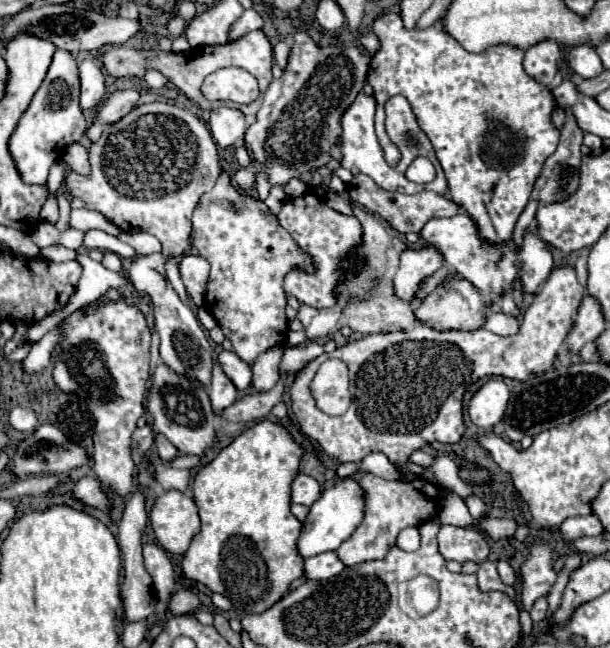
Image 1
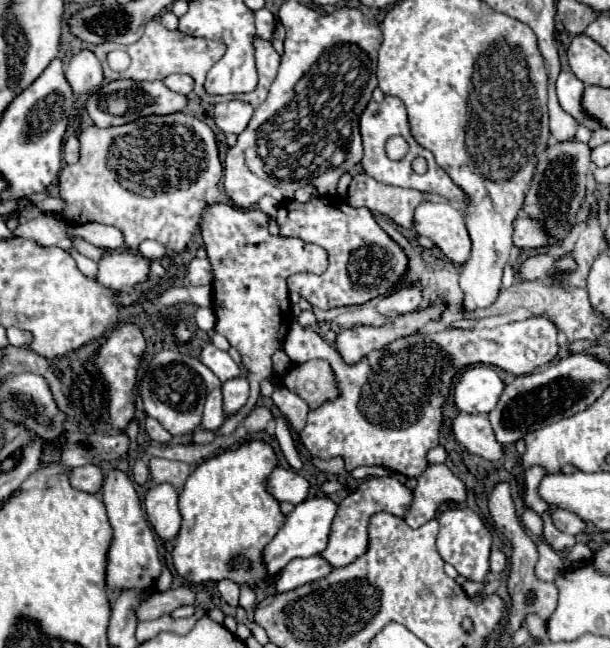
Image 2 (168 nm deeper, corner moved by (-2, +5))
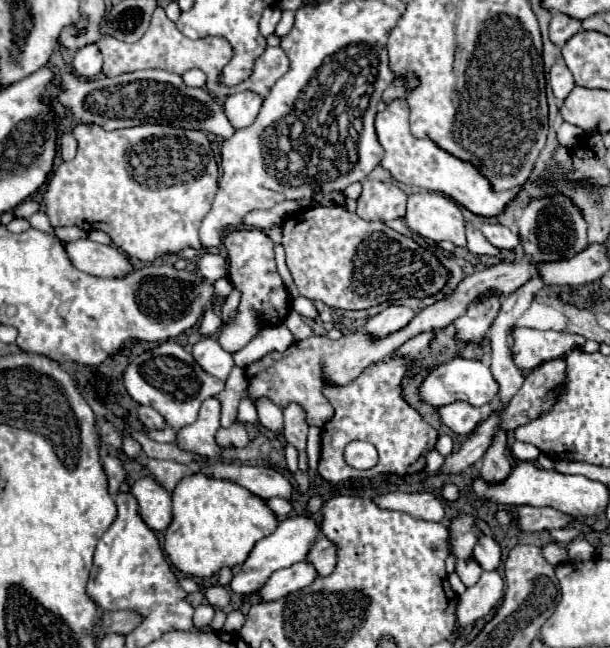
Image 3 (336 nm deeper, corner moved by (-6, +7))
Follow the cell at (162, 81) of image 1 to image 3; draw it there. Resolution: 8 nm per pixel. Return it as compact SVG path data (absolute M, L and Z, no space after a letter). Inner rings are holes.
M189 69L185 75L183 75L183 81L191 87L205 87L205 73L201 69Z

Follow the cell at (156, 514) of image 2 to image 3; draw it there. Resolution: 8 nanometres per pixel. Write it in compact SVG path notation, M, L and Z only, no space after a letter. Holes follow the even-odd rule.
M143 477L135 481L131 493L139 503L141 519L153 531L165 531L167 525L171 525L173 501L171 501L171 493L165 491L161 483L157 483L153 477Z

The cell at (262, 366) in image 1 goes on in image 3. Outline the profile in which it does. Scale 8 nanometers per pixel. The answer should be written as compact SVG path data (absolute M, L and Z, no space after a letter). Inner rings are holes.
M233 367L229 379L225 381L223 393L217 395L221 401L221 427L233 425L237 419L237 407L241 399L247 397L247 375L243 373L241 367Z

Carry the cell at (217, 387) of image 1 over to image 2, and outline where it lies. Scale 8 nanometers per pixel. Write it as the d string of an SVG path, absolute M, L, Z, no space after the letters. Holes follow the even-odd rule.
M215 389L207 395L207 401L205 401L205 409L203 409L203 419L201 419L201 425L199 429L219 429L221 423L225 421L225 415L223 415L223 397L221 397L221 391Z

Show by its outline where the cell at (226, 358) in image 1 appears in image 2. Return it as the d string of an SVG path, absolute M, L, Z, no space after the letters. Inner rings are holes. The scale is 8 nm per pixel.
M207 343L201 353L199 353L199 361L205 363L221 381L239 377L239 367L237 363L231 359L231 355L227 351L219 351L217 347L213 347L211 343Z

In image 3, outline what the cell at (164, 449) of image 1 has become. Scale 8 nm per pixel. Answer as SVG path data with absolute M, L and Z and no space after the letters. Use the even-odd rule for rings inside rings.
M139 407L139 419L147 429L165 429L165 419L153 407Z

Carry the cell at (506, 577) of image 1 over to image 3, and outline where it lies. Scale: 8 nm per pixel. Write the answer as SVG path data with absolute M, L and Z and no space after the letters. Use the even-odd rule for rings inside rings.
M481 535L477 545L475 545L475 551L473 551L473 559L485 569L485 571L495 571L501 563L501 549L499 545L495 543L493 537L485 537Z

